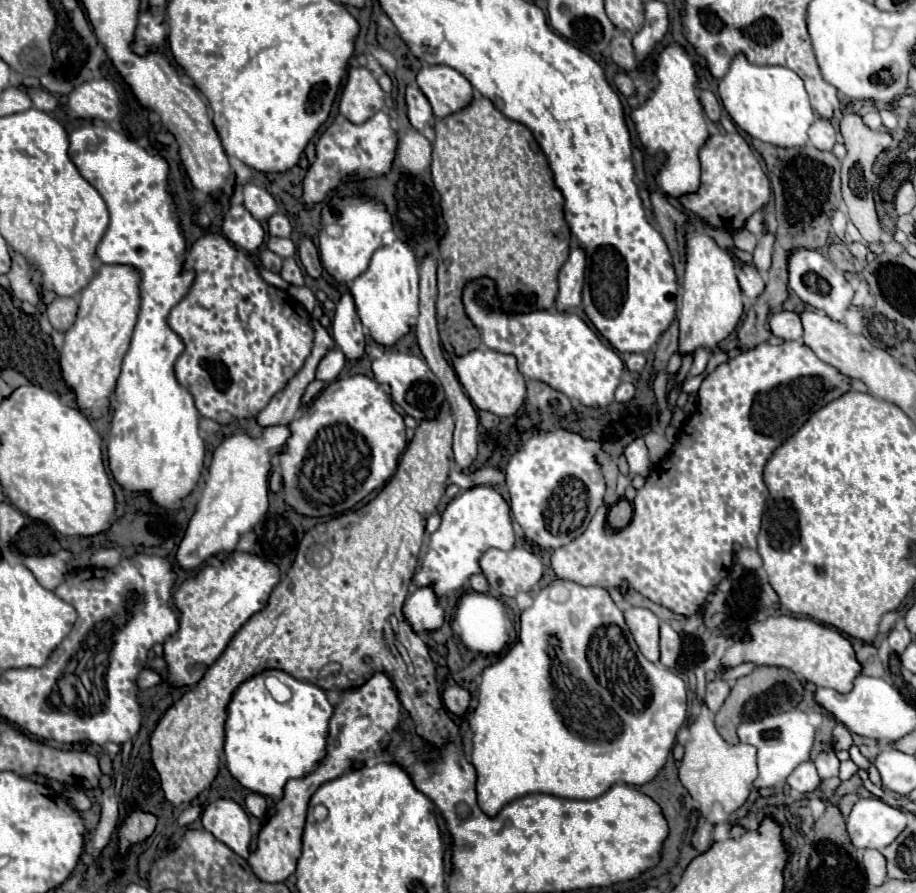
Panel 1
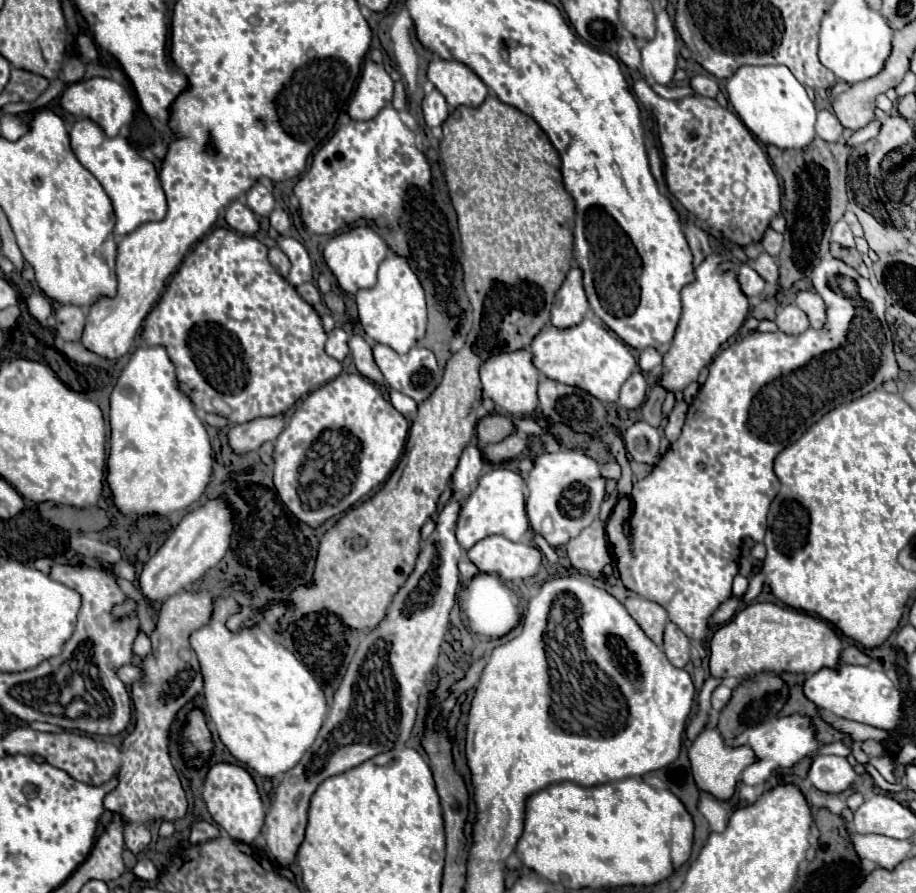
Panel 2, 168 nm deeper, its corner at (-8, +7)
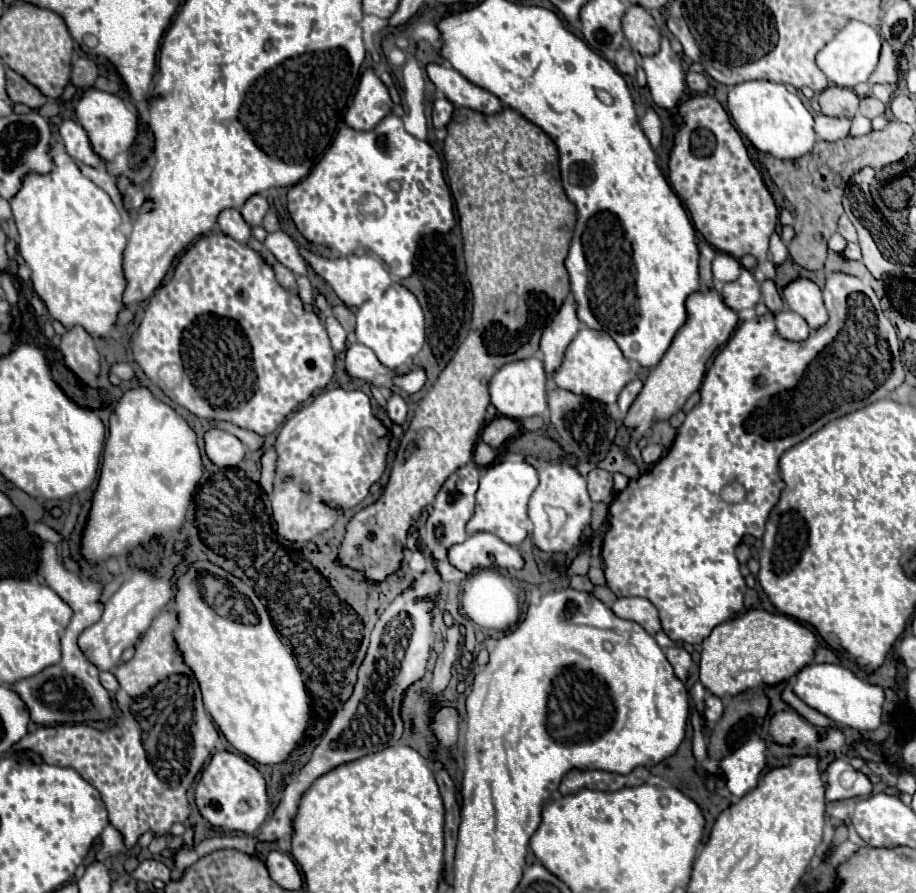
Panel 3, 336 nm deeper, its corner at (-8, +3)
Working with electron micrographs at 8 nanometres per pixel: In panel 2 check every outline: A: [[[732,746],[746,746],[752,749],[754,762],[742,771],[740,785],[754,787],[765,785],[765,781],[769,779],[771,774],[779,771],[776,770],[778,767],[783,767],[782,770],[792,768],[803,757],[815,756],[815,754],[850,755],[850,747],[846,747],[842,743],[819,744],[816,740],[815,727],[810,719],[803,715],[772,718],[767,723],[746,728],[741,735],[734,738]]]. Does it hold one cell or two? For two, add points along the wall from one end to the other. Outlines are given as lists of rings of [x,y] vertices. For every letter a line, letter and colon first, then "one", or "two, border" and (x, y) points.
A: one

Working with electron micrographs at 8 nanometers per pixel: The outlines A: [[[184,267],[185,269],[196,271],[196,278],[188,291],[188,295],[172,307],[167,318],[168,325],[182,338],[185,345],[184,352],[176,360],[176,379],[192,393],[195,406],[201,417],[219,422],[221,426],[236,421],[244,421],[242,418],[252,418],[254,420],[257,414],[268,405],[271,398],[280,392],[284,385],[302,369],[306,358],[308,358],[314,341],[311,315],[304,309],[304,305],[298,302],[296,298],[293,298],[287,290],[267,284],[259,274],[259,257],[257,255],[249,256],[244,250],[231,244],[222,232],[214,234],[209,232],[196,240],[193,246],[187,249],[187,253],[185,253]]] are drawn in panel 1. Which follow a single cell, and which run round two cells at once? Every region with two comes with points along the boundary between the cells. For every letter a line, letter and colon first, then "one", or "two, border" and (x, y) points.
A: one

